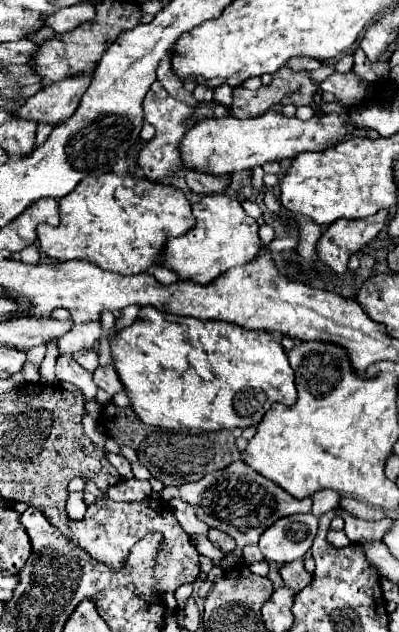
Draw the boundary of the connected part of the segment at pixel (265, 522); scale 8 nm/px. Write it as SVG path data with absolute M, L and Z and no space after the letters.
M235 461L221 471L213 471L197 483L187 483L181 487L165 487L161 493L157 493L157 497L161 501L169 501L171 497L187 501L195 509L197 519L201 519L209 527L225 531L237 541L235 551L223 557L223 563L227 565L227 569L239 563L239 559L243 557L243 547L257 543L259 535L267 527L271 527L277 519L287 517L291 513L311 513L311 499L299 501L291 497L279 485L275 485L273 481L269 483L269 479L261 477L257 471L253 471L249 465L241 461Z

